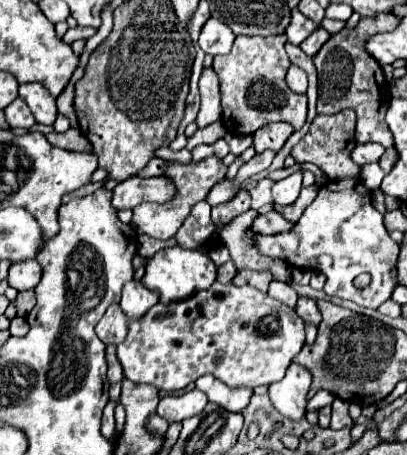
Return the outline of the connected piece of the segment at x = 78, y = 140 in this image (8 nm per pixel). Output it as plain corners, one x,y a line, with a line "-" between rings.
68,129
66,133
48,133
46,139
60,149
68,149
68,151
92,151
92,145
84,139
84,135
80,133
80,129

